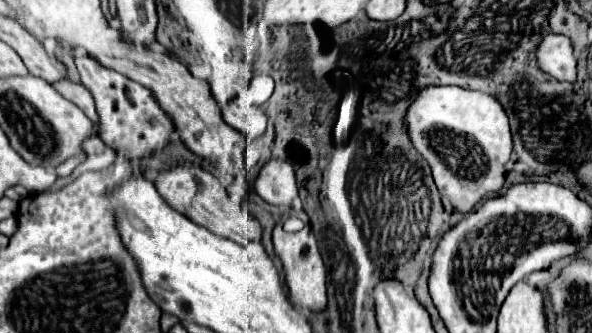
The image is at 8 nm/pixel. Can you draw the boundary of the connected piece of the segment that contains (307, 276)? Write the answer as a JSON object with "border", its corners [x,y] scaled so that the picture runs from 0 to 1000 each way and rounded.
{"border":[[[478,661],[468,667],[465,691],[461,691],[461,733],[465,733],[465,757],[478,787],[481,805],[481,847],[488,859],[492,889],[498,895],[498,907],[505,907],[519,937],[532,937],[532,931],[546,931],[552,919],[552,877],[549,877],[549,793],[542,781],[539,745],[535,745],[535,721],[525,697],[522,679],[515,679],[505,697],[481,697],[478,691]]]}

